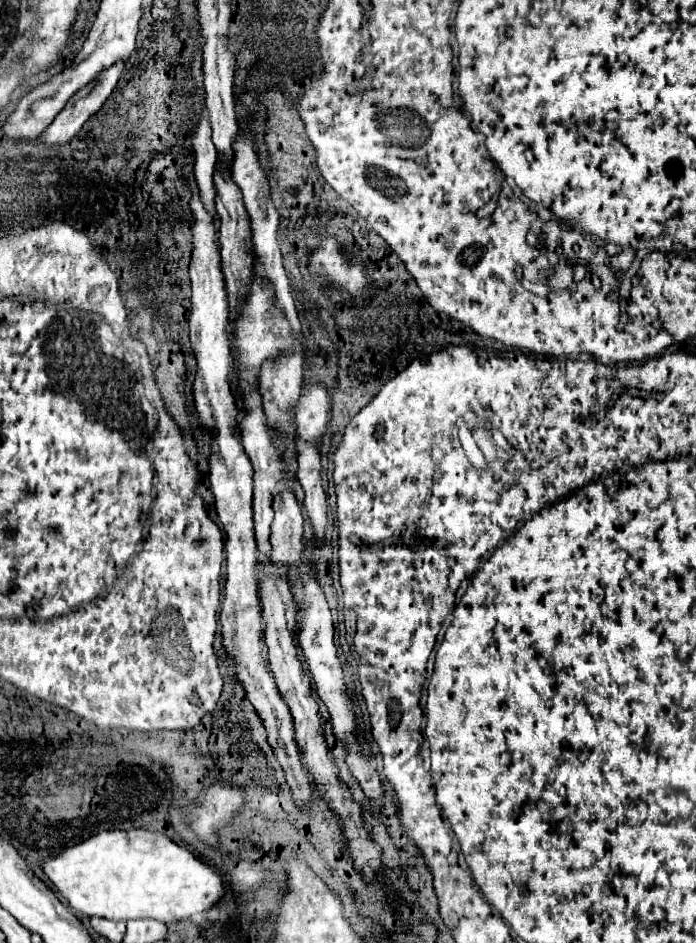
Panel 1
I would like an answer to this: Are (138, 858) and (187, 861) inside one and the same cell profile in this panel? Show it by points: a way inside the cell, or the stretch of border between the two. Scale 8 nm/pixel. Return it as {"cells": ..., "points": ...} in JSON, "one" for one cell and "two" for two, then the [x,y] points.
{"cells":"one","points":[[162,863]]}

